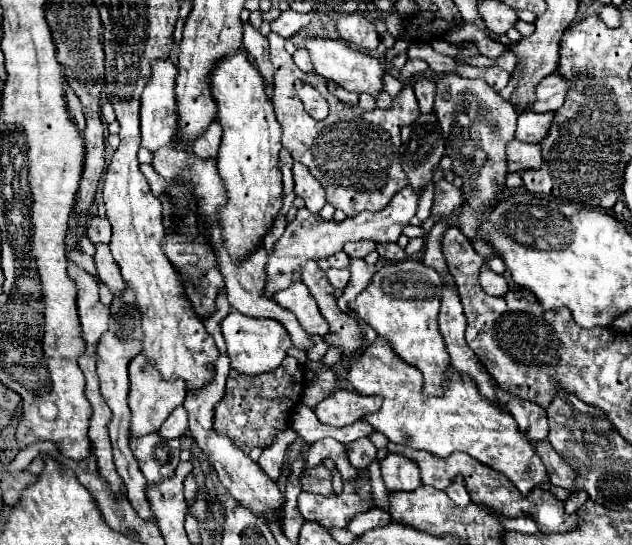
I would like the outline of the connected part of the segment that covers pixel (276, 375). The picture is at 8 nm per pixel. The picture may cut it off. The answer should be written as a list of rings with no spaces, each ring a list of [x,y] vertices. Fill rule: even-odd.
[[[285,356],[283,364],[273,372],[257,376],[245,376],[231,370],[227,378],[227,392],[221,404],[217,404],[213,422],[217,424],[219,432],[225,432],[247,454],[255,446],[267,448],[275,442],[277,434],[291,424],[289,420],[303,400],[305,386],[307,386],[305,368],[301,368],[299,362],[291,356]]]

